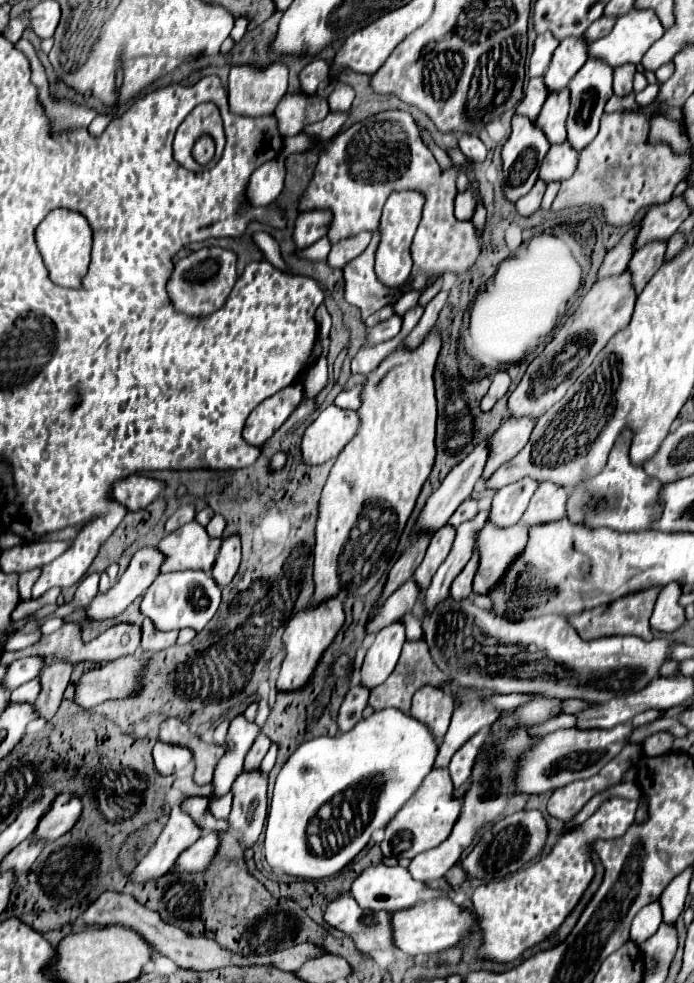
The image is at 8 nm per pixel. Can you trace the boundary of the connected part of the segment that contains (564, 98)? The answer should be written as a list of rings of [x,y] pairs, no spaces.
[[[563,89],[561,93],[549,93],[539,117],[537,125],[545,129],[545,137],[549,137],[551,145],[559,145],[567,139],[565,133],[565,119],[569,111],[569,91]]]

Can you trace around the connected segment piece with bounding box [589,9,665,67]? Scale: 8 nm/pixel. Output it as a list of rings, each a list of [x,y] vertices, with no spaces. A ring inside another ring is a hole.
[[[635,9],[635,11],[629,11],[627,15],[619,17],[613,31],[597,41],[593,41],[589,45],[589,59],[593,57],[601,57],[601,61],[609,63],[611,67],[617,67],[617,65],[623,65],[623,63],[639,63],[641,57],[645,55],[645,51],[665,33],[659,17],[653,13],[653,9]]]

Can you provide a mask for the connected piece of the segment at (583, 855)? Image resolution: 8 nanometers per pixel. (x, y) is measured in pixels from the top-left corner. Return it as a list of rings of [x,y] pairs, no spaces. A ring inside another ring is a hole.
[[[613,797],[605,801],[595,811],[595,815],[591,815],[583,825],[579,825],[579,829],[573,829],[563,835],[563,839],[553,847],[553,851],[529,869],[479,885],[471,897],[475,911],[481,915],[481,929],[485,931],[479,955],[485,959],[507,963],[517,959],[527,947],[549,937],[577,905],[595,875],[589,857],[591,843],[595,839],[621,837],[635,821],[635,811],[635,801]]]

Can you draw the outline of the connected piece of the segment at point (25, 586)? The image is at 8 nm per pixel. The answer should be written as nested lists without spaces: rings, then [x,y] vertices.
[[[35,568],[33,571],[21,573],[19,575],[19,591],[21,591],[21,599],[29,599],[31,597],[31,585],[36,581],[41,573],[41,568]]]

